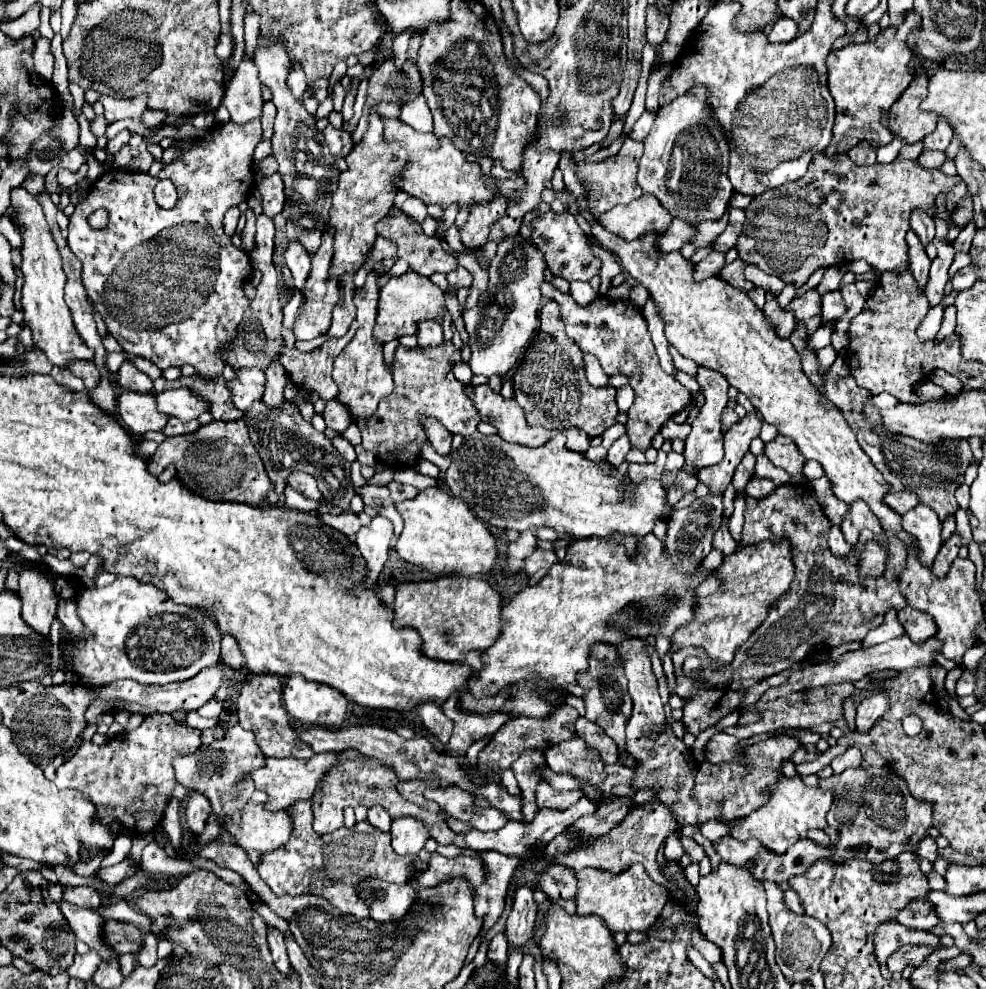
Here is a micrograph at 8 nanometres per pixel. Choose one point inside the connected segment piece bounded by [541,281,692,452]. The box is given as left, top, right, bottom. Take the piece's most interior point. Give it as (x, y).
(616, 334)

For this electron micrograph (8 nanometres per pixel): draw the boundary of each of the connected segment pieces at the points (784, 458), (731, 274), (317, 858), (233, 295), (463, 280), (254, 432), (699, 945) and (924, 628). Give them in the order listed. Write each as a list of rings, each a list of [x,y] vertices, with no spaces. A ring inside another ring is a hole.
[[[776,436],[776,440],[768,442],[766,444],[766,452],[764,452],[772,464],[784,468],[790,476],[792,476],[792,482],[800,482],[802,478],[802,466],[806,462],[806,458],[800,454],[798,446],[786,438],[786,436]]]
[[[738,258],[738,260],[734,260],[732,264],[724,266],[724,268],[720,270],[720,276],[722,276],[728,284],[732,284],[732,286],[736,286],[736,288],[742,288],[744,292],[748,292],[748,290],[752,290],[754,286],[752,286],[752,282],[748,282],[748,280],[744,278],[744,268],[746,268],[746,262],[740,262],[740,258]]]
[[[299,800],[288,808],[294,818],[294,832],[290,840],[280,848],[268,854],[262,854],[260,864],[256,866],[260,878],[272,888],[276,896],[298,896],[298,894],[316,894],[324,896],[338,908],[342,914],[352,914],[356,918],[368,918],[370,906],[356,890],[356,882],[368,878],[380,878],[384,882],[404,884],[408,882],[410,868],[426,870],[426,862],[418,856],[400,858],[390,846],[390,832],[376,830],[368,820],[356,822],[352,828],[342,828],[332,834],[316,834],[312,830],[313,805],[311,800]]]
[[[260,120],[242,126],[228,122],[216,126],[206,138],[192,142],[192,148],[186,148],[178,160],[170,162],[160,172],[160,178],[170,178],[178,188],[178,204],[174,210],[160,210],[156,204],[152,192],[158,178],[128,170],[104,172],[90,188],[86,200],[76,206],[76,212],[70,216],[68,246],[82,262],[82,282],[90,302],[96,304],[108,332],[126,354],[152,360],[162,370],[190,364],[204,380],[222,376],[226,362],[218,350],[226,348],[232,338],[236,338],[236,328],[250,306],[242,286],[252,274],[248,252],[230,242],[230,236],[224,234],[222,218],[232,204],[240,204],[250,194],[254,182],[250,172],[252,154],[260,142],[260,134]],[[98,208],[106,208],[110,214],[106,230],[92,230],[86,222],[88,214]]]
[[[458,266],[456,270],[452,270],[452,272],[448,274],[448,284],[450,284],[450,286],[456,286],[456,288],[470,286],[470,284],[472,284],[472,274],[470,274],[466,268]]]
[[[254,402],[254,406],[246,412],[244,420],[250,428],[252,442],[260,450],[260,458],[266,466],[266,472],[276,486],[280,486],[280,480],[284,482],[290,472],[300,468],[316,476],[320,492],[328,502],[334,502],[336,506],[348,510],[354,496],[354,486],[350,480],[350,462],[344,460],[342,454],[332,446],[332,442],[322,432],[314,430],[314,426],[306,422],[290,402],[284,404],[282,412],[272,412],[264,406],[264,402]]]
[[[699,932],[692,934],[692,946],[698,950],[710,964],[723,962],[720,949],[714,943],[704,939]]]
[[[906,606],[898,612],[898,620],[904,626],[906,634],[914,640],[914,642],[922,642],[928,640],[936,634],[936,622],[932,622],[932,616],[928,616],[922,610],[916,610],[912,606]]]

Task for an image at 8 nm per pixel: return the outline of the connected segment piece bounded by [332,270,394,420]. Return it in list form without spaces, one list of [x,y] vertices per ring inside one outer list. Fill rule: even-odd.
[[[370,272],[368,278],[366,278],[366,284],[358,290],[354,290],[354,304],[356,304],[356,322],[358,322],[358,330],[354,334],[354,338],[348,342],[348,346],[340,352],[340,356],[336,358],[334,362],[334,372],[332,372],[332,378],[334,382],[340,386],[340,394],[338,394],[338,400],[344,402],[354,420],[360,420],[360,418],[368,418],[376,412],[378,408],[378,402],[392,394],[394,390],[394,382],[392,382],[392,374],[390,374],[390,368],[386,366],[384,362],[384,354],[382,354],[382,346],[380,342],[376,342],[376,338],[372,336],[372,328],[376,324],[376,304],[380,302],[378,294],[380,294],[380,280],[386,278],[384,274],[380,272]]]

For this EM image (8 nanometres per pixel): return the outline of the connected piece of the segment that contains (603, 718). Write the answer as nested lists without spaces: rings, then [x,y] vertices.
[[[596,644],[592,646],[592,656],[590,656],[590,668],[586,672],[578,674],[578,684],[588,688],[588,694],[584,696],[586,702],[586,718],[596,722],[598,726],[602,726],[602,730],[618,744],[620,750],[620,758],[618,762],[622,766],[628,768],[636,768],[636,760],[626,752],[626,722],[630,720],[632,714],[632,698],[628,694],[628,686],[626,686],[626,676],[622,672],[622,668],[618,666],[618,654],[612,646],[608,644]]]

